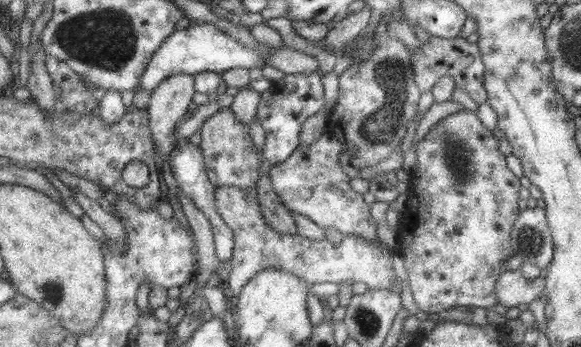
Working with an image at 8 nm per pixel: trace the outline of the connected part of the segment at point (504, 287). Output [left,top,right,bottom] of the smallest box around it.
[494,270,544,308]

